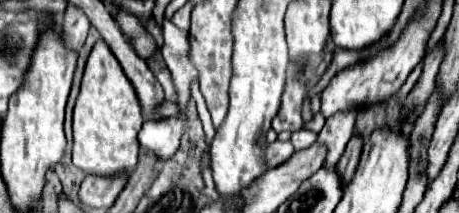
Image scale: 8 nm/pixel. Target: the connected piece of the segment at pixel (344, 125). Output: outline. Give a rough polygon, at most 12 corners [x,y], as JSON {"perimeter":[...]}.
{"perimeter":[[333,115],[317,137],[331,171],[353,135],[355,115]]}

